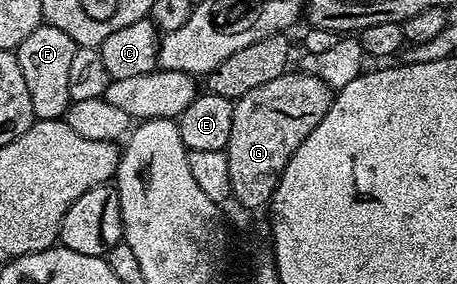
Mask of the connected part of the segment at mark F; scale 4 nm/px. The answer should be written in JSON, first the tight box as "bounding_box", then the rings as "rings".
{"bounding_box":[17,24,76,119],"rings":[[[41,24],[25,36],[20,44],[17,57],[21,64],[21,72],[25,75],[25,88],[29,88],[29,101],[33,104],[36,119],[62,119],[71,105],[69,96],[69,68],[76,52],[76,44],[61,32],[61,28],[53,28]]]}

